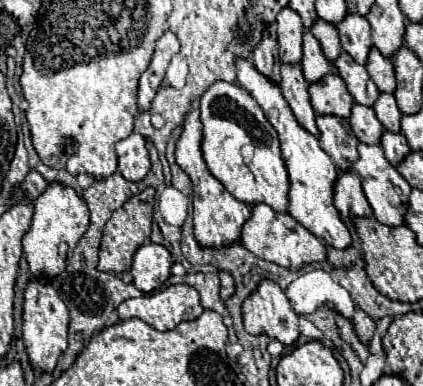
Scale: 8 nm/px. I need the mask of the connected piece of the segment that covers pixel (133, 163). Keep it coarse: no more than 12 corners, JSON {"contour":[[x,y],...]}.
{"contour":[[144,136],[116,144],[118,172],[140,182],[150,172]]}

